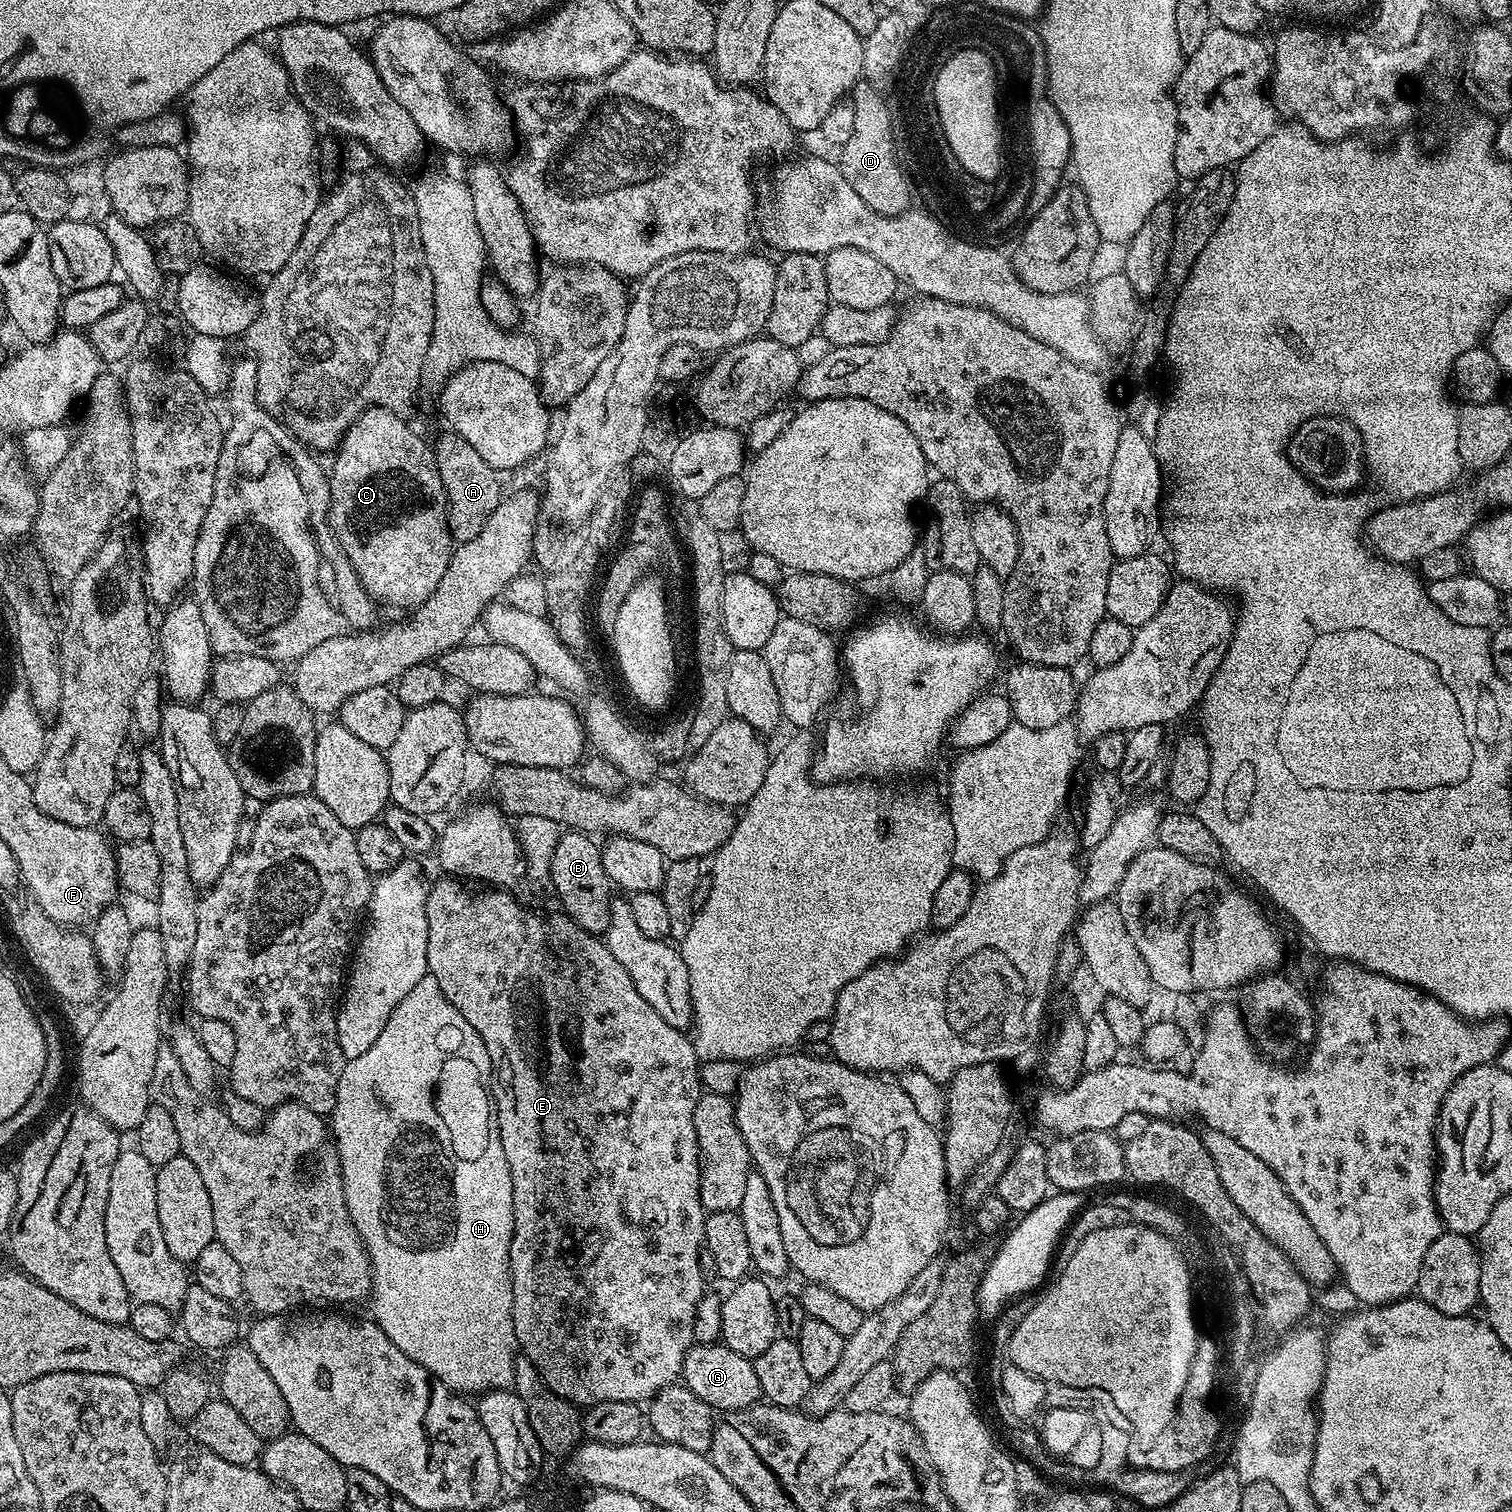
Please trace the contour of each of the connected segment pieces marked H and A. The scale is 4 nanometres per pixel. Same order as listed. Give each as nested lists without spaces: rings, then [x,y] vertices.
[[[423,976],[418,986],[414,986],[414,990],[410,990],[398,1002],[397,1008],[383,1027],[382,1034],[378,1035],[370,1050],[345,1063],[336,1091],[336,1105],[330,1114],[330,1131],[340,1155],[346,1210],[372,1263],[371,1319],[375,1320],[386,1338],[390,1338],[390,1342],[394,1342],[394,1346],[398,1346],[398,1350],[406,1354],[406,1358],[414,1358],[418,1366],[430,1370],[430,1374],[437,1376],[447,1388],[457,1394],[483,1394],[499,1388],[511,1389],[518,1359],[512,1317],[510,1270],[510,1242],[514,1234],[514,1190],[510,1178],[510,1162],[506,1162],[506,1150],[502,1150],[500,1135],[494,1127],[494,1104],[490,1099],[486,1080],[484,1084],[480,1068],[476,1064],[488,1064],[486,1046],[478,1030],[474,1030],[474,1026],[470,1026],[466,1018],[458,1014],[458,1010],[454,1010],[432,976]]]
[[[451,430],[445,431],[445,433],[445,436],[437,438],[436,444],[434,440],[434,451],[438,474],[442,478],[442,486],[446,490],[448,499],[448,529],[453,541],[473,540],[478,538],[482,526],[486,526],[486,518],[490,518],[490,514],[494,514],[494,510],[501,502],[500,480],[496,477],[499,475],[497,469],[492,468],[490,462],[486,462],[486,458],[482,458],[482,454],[478,454],[478,450],[474,450],[474,446],[470,446],[470,442],[466,442],[466,438],[456,435]]]

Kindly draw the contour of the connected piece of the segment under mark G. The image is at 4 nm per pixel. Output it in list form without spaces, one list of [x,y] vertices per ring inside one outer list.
[[[722,1342],[693,1343],[684,1356],[682,1382],[691,1392],[698,1394],[702,1402],[706,1402],[720,1414],[742,1410],[757,1403],[762,1396],[758,1374],[754,1370],[752,1360],[742,1354],[734,1354],[734,1350],[730,1350]]]

